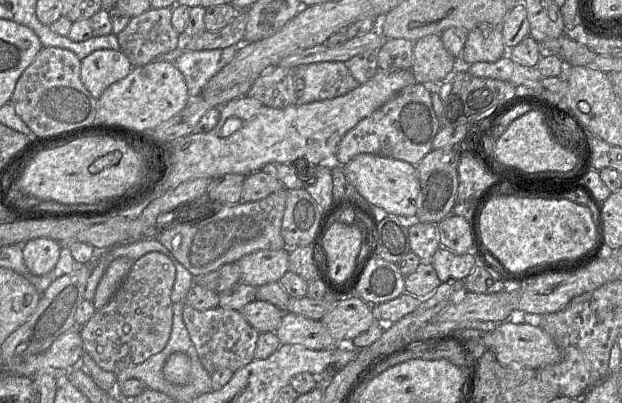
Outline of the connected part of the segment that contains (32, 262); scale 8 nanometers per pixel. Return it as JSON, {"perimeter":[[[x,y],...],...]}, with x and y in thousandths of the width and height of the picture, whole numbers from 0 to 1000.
{"perimeter":[[[55,591],[35,608],[37,643],[48,677],[69,685],[90,660],[98,608],[80,591]]]}

